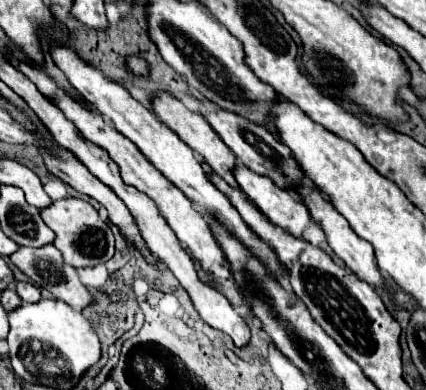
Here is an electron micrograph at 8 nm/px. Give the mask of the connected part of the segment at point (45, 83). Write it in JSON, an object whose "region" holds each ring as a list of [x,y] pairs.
{"region":[[[22,61],[18,65],[18,69],[30,77],[30,81],[34,85],[38,85],[40,93],[46,95],[48,99],[52,99],[62,111],[64,115],[80,129],[80,133],[90,139],[92,143],[100,145],[102,149],[106,149],[112,157],[112,161],[120,167],[120,175],[124,179],[126,185],[134,185],[136,189],[140,189],[142,193],[146,193],[154,203],[156,207],[160,209],[160,215],[166,219],[166,223],[170,225],[170,229],[174,229],[178,241],[192,253],[192,257],[202,265],[202,269],[206,273],[212,273],[212,267],[214,265],[222,265],[222,267],[228,267],[228,259],[224,257],[224,251],[222,247],[218,245],[212,229],[210,229],[210,223],[206,221],[206,217],[192,205],[192,201],[188,201],[188,197],[184,197],[184,193],[180,193],[180,189],[176,189],[174,185],[170,185],[170,181],[166,177],[160,177],[160,173],[156,173],[156,169],[152,169],[152,165],[148,165],[148,161],[144,161],[144,157],[140,157],[140,153],[136,153],[136,147],[122,135],[118,133],[108,121],[104,121],[104,117],[100,113],[90,113],[84,105],[80,105],[78,101],[74,101],[72,97],[68,97],[62,89],[56,87],[56,83],[44,73],[40,71],[38,67],[34,67],[32,63],[28,65],[28,61]]]}

